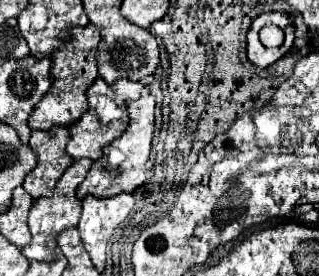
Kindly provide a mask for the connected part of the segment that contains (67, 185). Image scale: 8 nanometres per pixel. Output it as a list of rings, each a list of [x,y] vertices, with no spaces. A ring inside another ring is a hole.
[[[72,164],[76,170],[72,172],[70,170],[70,176],[66,174],[62,180],[60,180],[60,184],[54,188],[54,194],[52,196],[48,196],[48,198],[38,198],[38,200],[34,200],[34,204],[32,204],[32,208],[30,208],[30,214],[28,214],[28,226],[30,226],[30,232],[32,232],[32,242],[30,242],[30,246],[26,246],[24,250],[22,250],[22,254],[28,258],[28,260],[52,260],[52,254],[50,254],[50,250],[46,248],[46,238],[48,236],[56,236],[56,234],[60,234],[64,228],[70,228],[70,226],[76,226],[78,224],[78,220],[80,220],[80,200],[76,198],[76,194],[64,194],[64,190],[70,190],[72,186],[78,186],[76,182],[72,184],[72,176],[76,176],[76,174],[80,174],[80,168],[84,168],[84,172],[88,170],[84,164]]]

